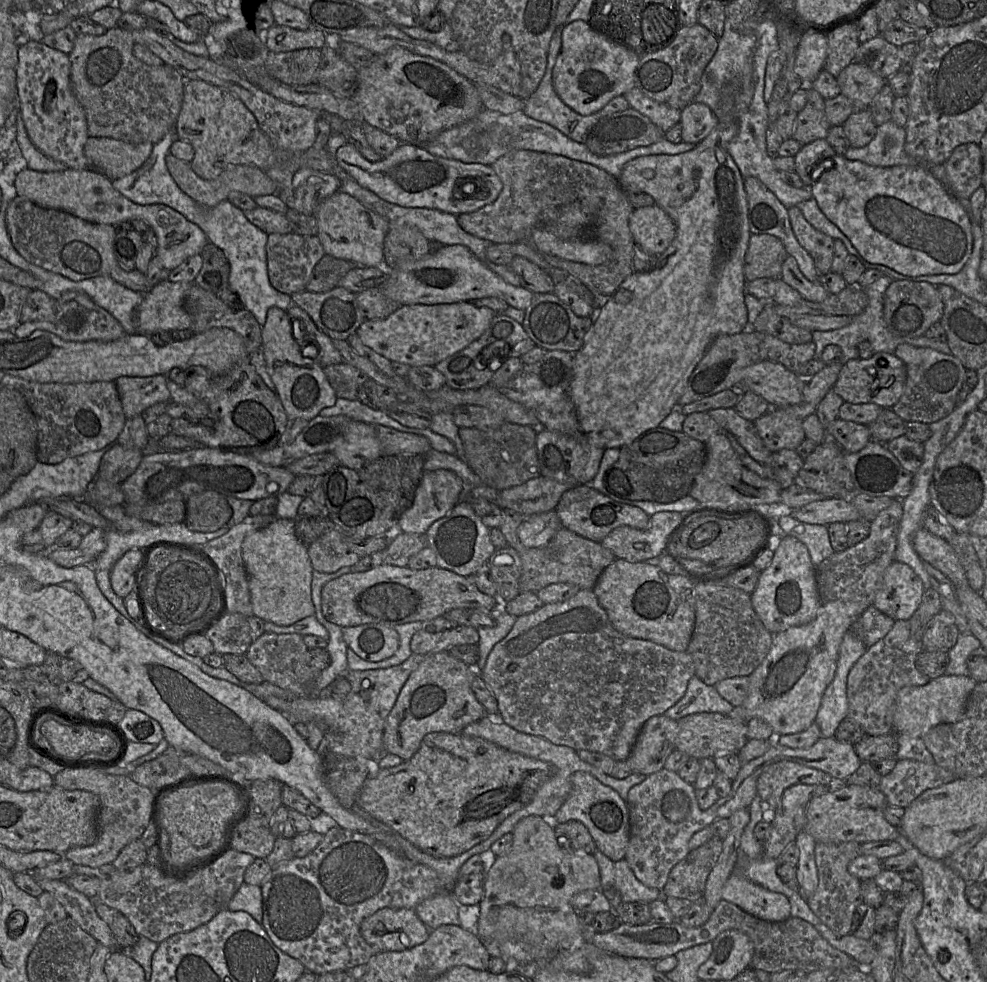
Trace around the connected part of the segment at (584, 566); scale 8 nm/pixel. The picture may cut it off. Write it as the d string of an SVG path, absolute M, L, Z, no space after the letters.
M503 509L503 523L499 528L507 540L507 545L513 548L521 559L520 592L538 592L555 583L569 583L580 589L593 589L603 570L616 560L615 555L600 542L586 539L563 527L544 546L527 548L520 542L517 534L518 527L525 517L528 516Z

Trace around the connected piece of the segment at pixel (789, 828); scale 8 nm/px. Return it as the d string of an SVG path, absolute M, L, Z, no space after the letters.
M797 784L787 788L774 810L768 838L763 841L763 856L778 860L788 845L803 830L806 810L814 797L829 792L834 786Z

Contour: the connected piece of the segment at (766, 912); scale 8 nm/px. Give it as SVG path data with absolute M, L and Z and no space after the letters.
M737 864L724 885L721 897L762 920L781 922L791 917L791 905L785 895L752 882Z

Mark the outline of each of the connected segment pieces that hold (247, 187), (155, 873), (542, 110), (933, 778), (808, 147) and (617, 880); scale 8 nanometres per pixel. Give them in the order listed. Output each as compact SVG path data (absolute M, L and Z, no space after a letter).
M167 154L165 163L178 187L198 204L205 207L215 207L221 201L227 200L232 192L240 192L252 198L278 193L275 182L264 171L253 165L230 166L215 179L204 180L192 170L190 162L180 160L172 154Z
M229 850L212 865L190 878L176 881L165 877L160 866L144 863L131 870L118 870L113 864L100 867L74 865L73 874L99 879L96 899L121 912L139 936L160 943L172 935L191 931L209 922L228 903L244 883L246 869L256 858L250 854Z
M557 27L553 34L548 49L547 66L544 76L537 90L524 101L524 108L522 111L527 116L535 120L545 122L555 127L568 138L579 143L585 143L588 131L602 117L605 117L614 112L626 110L630 106L623 95L616 96L597 112L584 116L575 112L561 100L561 98L557 95L553 87L552 71L562 44L562 29L563 27Z
M898 760L894 769L883 776L879 785L887 804L907 808L924 791L954 781L957 776L938 766L915 760Z
M818 139L809 144L802 145L801 149L794 156L794 172L803 181L804 187L809 188L814 181L811 179L811 172L820 165L822 161L830 159L836 153L826 139Z
M598 849L593 854L600 873L600 890L616 890L622 902L651 903L661 899L663 894L658 889L651 889L642 884L634 875L625 858L612 861Z

